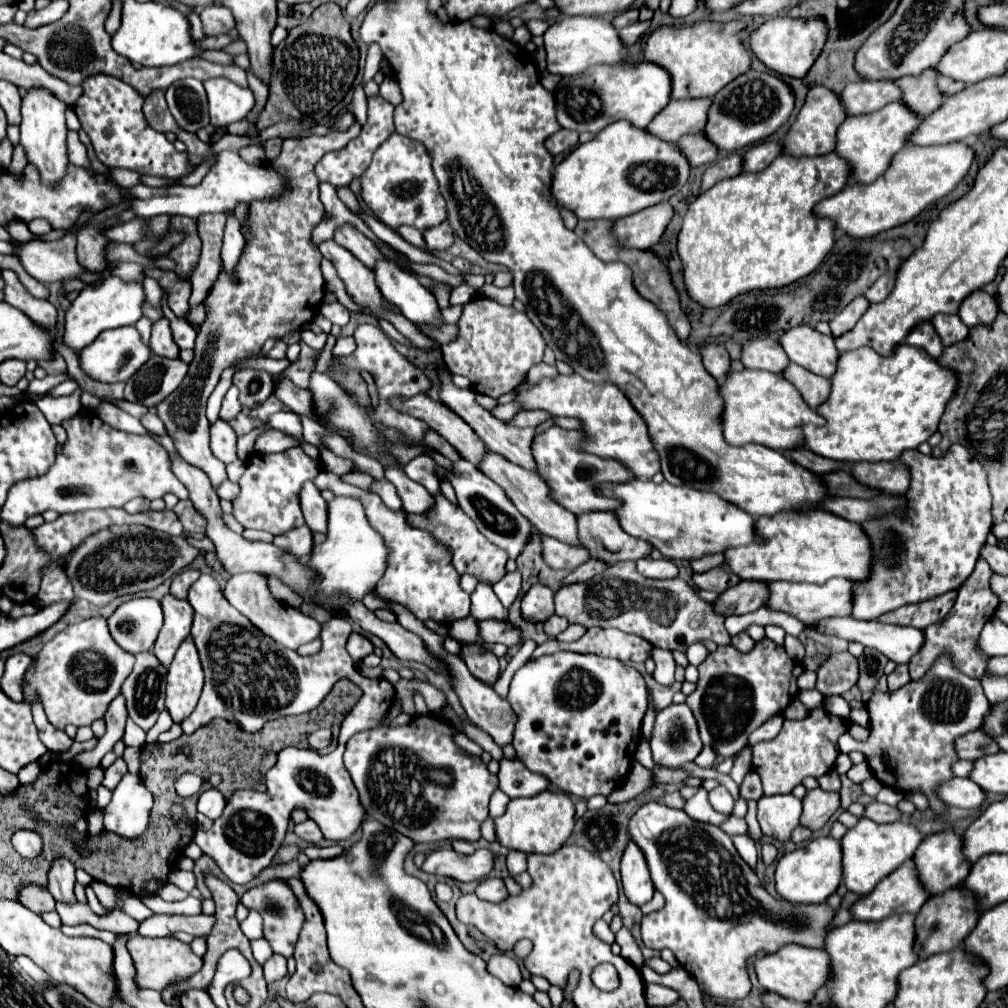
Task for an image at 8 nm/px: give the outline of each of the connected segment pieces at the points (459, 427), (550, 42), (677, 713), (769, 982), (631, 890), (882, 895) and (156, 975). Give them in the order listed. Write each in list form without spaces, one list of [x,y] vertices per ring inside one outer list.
[[[413,396],[409,400],[393,398],[393,408],[405,410],[407,414],[423,420],[429,428],[437,430],[441,436],[445,436],[461,454],[461,458],[469,460],[473,466],[481,466],[481,456],[485,456],[485,442],[457,416],[451,408],[445,408],[445,404],[429,398],[429,396]]]
[[[571,16],[561,18],[549,26],[543,34],[547,50],[547,70],[559,76],[573,76],[585,72],[589,66],[597,64],[619,64],[623,62],[625,44],[619,32],[613,28],[611,20],[603,16]]]
[[[671,704],[657,714],[651,750],[655,762],[663,766],[681,766],[695,760],[701,752],[701,738],[687,704]]]
[[[785,944],[775,954],[763,954],[755,958],[755,974],[759,984],[765,990],[777,992],[785,998],[795,998],[799,1002],[807,1002],[815,996],[817,988],[825,984],[829,976],[829,956],[819,948],[805,948],[801,944]]]
[[[629,842],[623,858],[621,858],[621,880],[625,896],[631,904],[643,906],[653,898],[653,882],[649,878],[649,870],[643,858],[643,852],[637,848],[637,844]]]
[[[907,860],[887,878],[883,878],[873,892],[859,898],[849,910],[853,920],[883,920],[895,914],[917,914],[929,894],[917,880],[913,860]]]
[[[135,936],[127,942],[127,950],[135,962],[137,968],[137,984],[141,988],[153,988],[163,990],[173,980],[183,980],[197,972],[203,966],[203,960],[191,950],[187,942],[173,942],[173,938],[145,938]]]

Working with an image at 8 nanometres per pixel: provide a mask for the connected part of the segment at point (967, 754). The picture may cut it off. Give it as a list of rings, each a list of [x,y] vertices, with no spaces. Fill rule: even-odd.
[[[983,730],[969,732],[961,738],[957,738],[957,754],[963,760],[977,760],[979,756],[997,754],[1001,748],[997,748],[997,742]]]

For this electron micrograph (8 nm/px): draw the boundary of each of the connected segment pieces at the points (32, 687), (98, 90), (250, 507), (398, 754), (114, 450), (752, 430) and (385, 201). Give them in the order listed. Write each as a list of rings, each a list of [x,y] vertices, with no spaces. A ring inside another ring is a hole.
[[[87,618],[59,632],[37,654],[33,668],[25,674],[25,700],[41,698],[49,722],[63,730],[67,724],[85,726],[107,712],[109,702],[121,692],[121,684],[133,670],[135,656],[125,652],[109,634],[105,618]]]
[[[93,74],[93,76],[89,76],[87,80],[81,82],[81,88],[83,88],[83,94],[77,100],[77,104],[73,106],[73,110],[79,116],[81,128],[89,134],[97,158],[105,166],[109,166],[109,168],[129,168],[129,170],[135,170],[139,174],[153,174],[153,176],[173,178],[173,180],[181,180],[195,170],[189,164],[187,152],[177,152],[175,146],[167,140],[167,136],[163,132],[157,132],[147,124],[147,120],[143,116],[143,96],[131,84],[125,84],[123,80],[109,76],[109,74]]]
[[[299,446],[287,448],[277,454],[253,454],[253,458],[245,466],[245,474],[239,480],[241,492],[233,502],[233,516],[245,526],[255,530],[267,530],[271,534],[285,534],[291,528],[303,526],[303,512],[299,504],[297,492],[301,492],[303,484],[315,480],[323,470],[319,458],[309,458]]]
[[[429,714],[425,718],[415,716],[413,722],[401,728],[373,728],[355,734],[345,748],[345,768],[359,790],[361,804],[367,816],[381,824],[409,836],[415,842],[441,842],[441,840],[479,840],[481,822],[489,816],[489,798],[497,788],[497,776],[491,774],[485,762],[477,756],[457,748],[451,736],[455,730],[441,718]]]
[[[79,412],[75,418],[65,420],[63,428],[67,430],[67,442],[49,472],[41,478],[21,480],[9,490],[1,510],[1,520],[9,526],[23,526],[27,518],[45,510],[67,514],[113,506],[123,508],[137,496],[155,500],[167,492],[173,492],[181,500],[187,498],[187,488],[171,472],[167,450],[153,438],[113,430],[95,412]]]
[[[745,368],[743,372],[729,372],[719,386],[725,398],[723,434],[731,446],[745,446],[749,442],[755,442],[773,450],[787,452],[803,446],[801,426],[825,424],[825,418],[819,416],[817,410],[809,408],[801,398],[799,390],[783,376]]]
[[[391,134],[373,154],[371,166],[361,176],[365,204],[391,228],[401,224],[415,226],[419,230],[441,224],[447,218],[445,200],[439,194],[435,174],[431,170],[431,158],[421,142],[415,142],[401,134]]]

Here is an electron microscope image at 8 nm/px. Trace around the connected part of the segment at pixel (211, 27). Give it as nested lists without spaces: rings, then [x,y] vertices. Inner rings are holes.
[[[207,6],[201,12],[201,22],[203,22],[203,32],[207,36],[217,36],[217,34],[227,34],[231,28],[235,28],[235,18],[229,8],[223,6]]]

